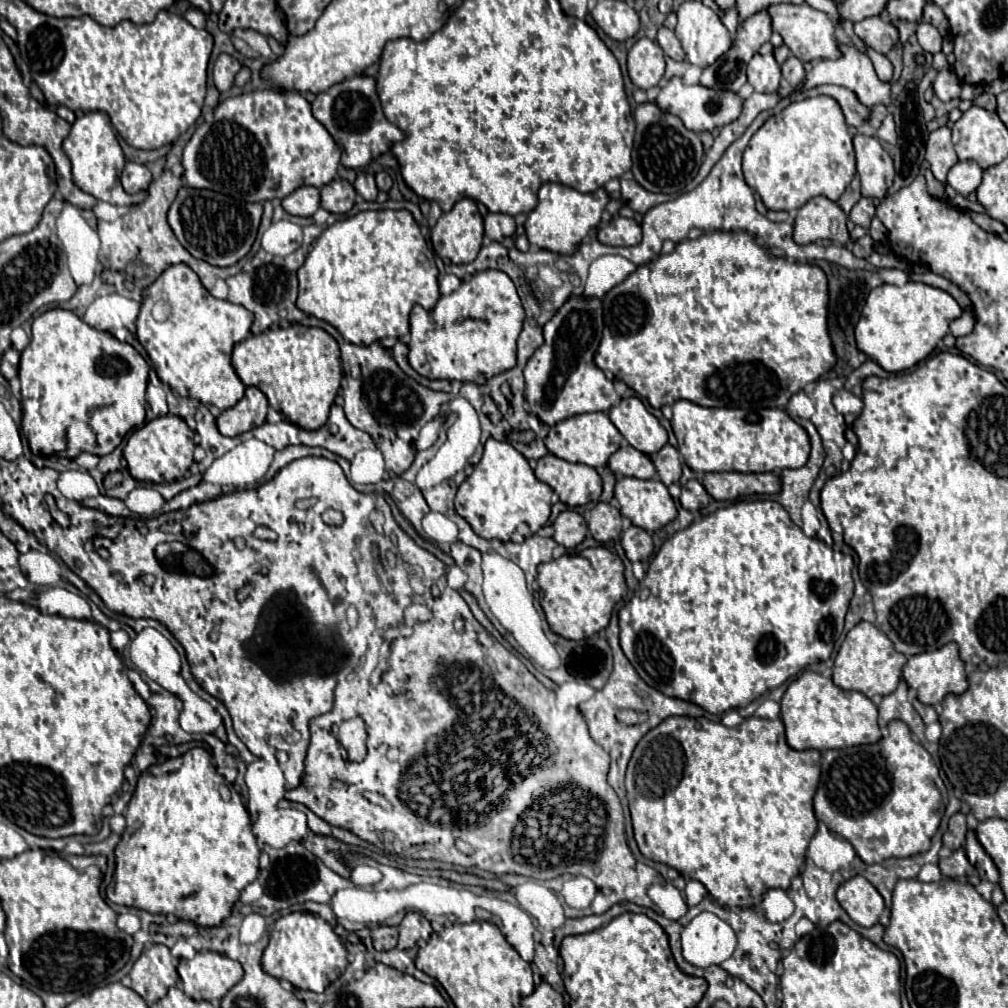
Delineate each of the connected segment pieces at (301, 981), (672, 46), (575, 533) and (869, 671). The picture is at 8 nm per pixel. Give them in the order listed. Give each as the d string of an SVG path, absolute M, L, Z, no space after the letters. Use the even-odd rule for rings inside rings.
M291 912L281 916L271 930L269 946L263 952L261 966L267 974L291 982L295 988L321 994L347 968L347 948L333 932L333 926L311 912Z
M661 26L661 28L659 28L659 34L657 34L657 44L659 44L659 46L663 48L663 52L665 52L667 56L671 56L673 60L685 60L685 52L683 52L683 48L681 48L681 42L679 42L677 36L675 36L675 30Z
M565 510L557 516L557 520L553 522L555 534L553 540L565 548L575 548L583 542L585 532L587 532L587 524L583 520L583 516L575 510Z
M859 622L855 628L847 632L837 652L835 666L833 666L833 682L843 690L861 692L867 698L873 698L877 694L887 696L897 688L905 662L907 658L895 650L895 646L891 644L885 632L881 632L869 622Z

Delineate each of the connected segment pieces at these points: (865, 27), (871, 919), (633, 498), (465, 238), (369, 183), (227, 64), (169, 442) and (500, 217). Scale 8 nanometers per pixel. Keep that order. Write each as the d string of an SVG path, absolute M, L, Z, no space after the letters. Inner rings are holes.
M881 16L855 22L853 30L867 46L871 46L881 54L887 54L893 48L893 44L899 40L897 28L891 22L885 22Z
M853 876L841 884L837 890L837 902L855 924L865 928L877 924L885 908L881 894L863 876Z
M619 478L615 484L615 498L621 514L629 518L633 526L647 532L663 528L677 516L675 502L669 496L667 486L657 478Z
M459 200L445 212L431 230L435 254L453 264L469 264L475 260L483 240L483 218L473 200Z
M361 172L359 176L357 176L357 180L355 180L355 190L367 200L367 202L373 202L375 198L377 198L377 186L375 186L375 178L373 178L373 174L365 174L365 172Z
M221 54L213 66L213 80L219 92L227 92L235 84L235 76L241 70L239 60L235 60L229 54Z
M167 414L159 416L145 426L137 428L123 450L123 456L127 460L129 472L135 480L139 482L151 482L151 484L161 484L161 482L173 482L181 478L189 466L193 464L193 450L195 450L195 432L181 420L179 416Z
M487 214L485 216L485 236L501 242L505 236L513 236L515 220L509 214Z

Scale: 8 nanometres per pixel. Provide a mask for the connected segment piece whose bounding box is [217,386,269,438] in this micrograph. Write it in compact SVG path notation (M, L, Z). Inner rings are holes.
M251 386L245 390L245 396L233 408L221 412L221 416L217 418L219 432L231 438L249 432L251 428L257 428L265 422L267 408L269 404L265 394L259 388Z

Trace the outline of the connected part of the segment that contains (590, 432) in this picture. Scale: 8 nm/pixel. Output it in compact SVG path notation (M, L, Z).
M593 412L593 414L579 414L573 418L567 418L555 426L551 426L551 430L545 438L545 446L549 448L549 452L553 456L557 456L561 460L599 468L599 466L607 466L609 456L619 450L621 440L623 440L623 436L613 426L609 416L605 412Z

